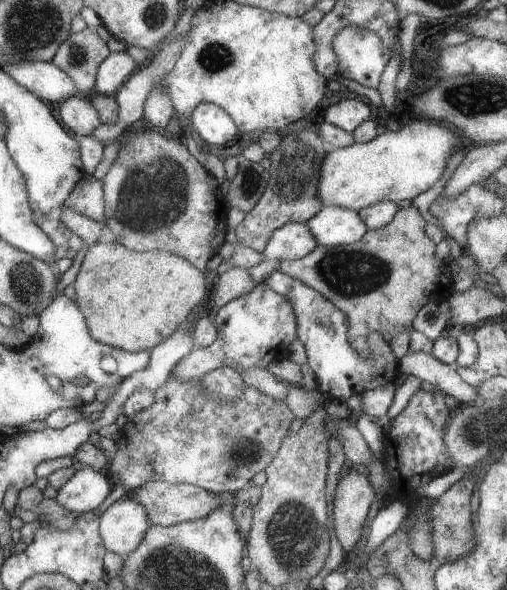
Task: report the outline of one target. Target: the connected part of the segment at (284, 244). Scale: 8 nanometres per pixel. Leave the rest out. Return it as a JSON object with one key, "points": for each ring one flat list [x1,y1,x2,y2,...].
{"points":[[287,223,271,233,262,253,267,259,299,260,312,253,318,244,306,223]]}

